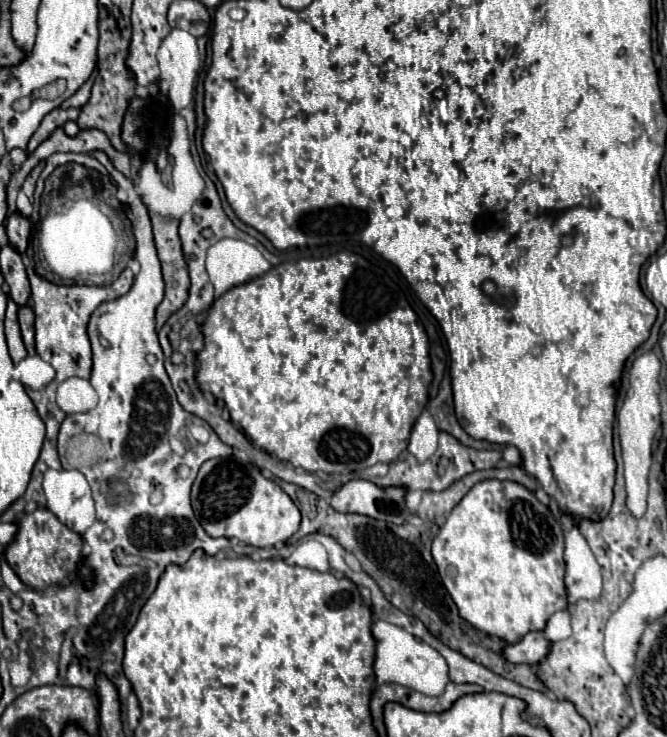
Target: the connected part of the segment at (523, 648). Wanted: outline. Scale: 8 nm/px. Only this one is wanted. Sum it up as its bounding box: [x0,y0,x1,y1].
[503,632,549,664]

